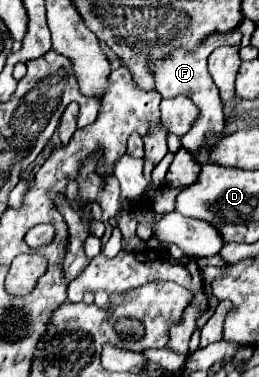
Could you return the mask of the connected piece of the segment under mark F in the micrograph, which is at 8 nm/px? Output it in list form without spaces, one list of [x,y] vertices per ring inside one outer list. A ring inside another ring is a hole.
[[[232,30],[232,32],[226,32],[226,34],[210,34],[202,46],[194,52],[188,52],[188,50],[174,50],[170,58],[158,62],[152,70],[154,70],[154,76],[156,76],[156,90],[162,94],[162,98],[176,98],[176,96],[188,96],[196,108],[200,110],[198,118],[192,122],[192,128],[180,138],[182,146],[194,156],[198,158],[202,154],[202,150],[206,148],[206,142],[208,138],[212,136],[222,136],[224,130],[226,130],[226,116],[224,116],[224,104],[218,96],[218,90],[216,90],[216,84],[212,82],[212,76],[208,74],[208,68],[206,68],[206,60],[210,56],[212,50],[220,48],[220,46],[238,46],[240,44],[240,30]]]

